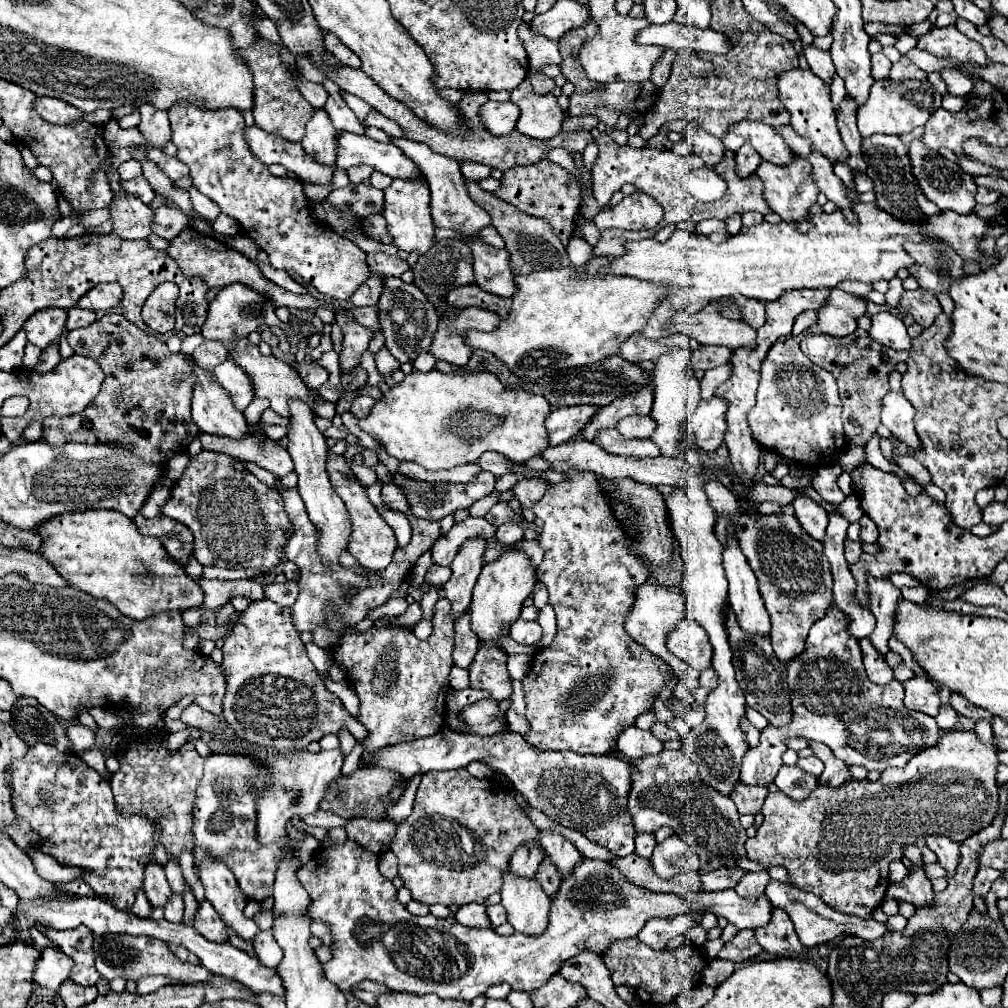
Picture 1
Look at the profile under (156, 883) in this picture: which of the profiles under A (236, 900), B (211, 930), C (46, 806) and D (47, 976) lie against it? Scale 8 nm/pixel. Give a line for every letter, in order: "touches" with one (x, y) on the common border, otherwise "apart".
A: apart
B: apart
C: touches (144, 872)
D: apart

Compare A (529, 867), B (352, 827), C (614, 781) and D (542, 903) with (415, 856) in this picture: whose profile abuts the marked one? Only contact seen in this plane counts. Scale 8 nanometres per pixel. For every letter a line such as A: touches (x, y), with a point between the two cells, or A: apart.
A: touches (517, 847)
B: touches (393, 837)
C: touches (444, 769)
D: touches (502, 878)

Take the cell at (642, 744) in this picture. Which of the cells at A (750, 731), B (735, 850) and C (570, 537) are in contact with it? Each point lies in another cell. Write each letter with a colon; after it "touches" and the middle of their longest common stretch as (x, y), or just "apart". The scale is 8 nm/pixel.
A: apart
B: touches (637, 757)
C: touches (620, 732)

